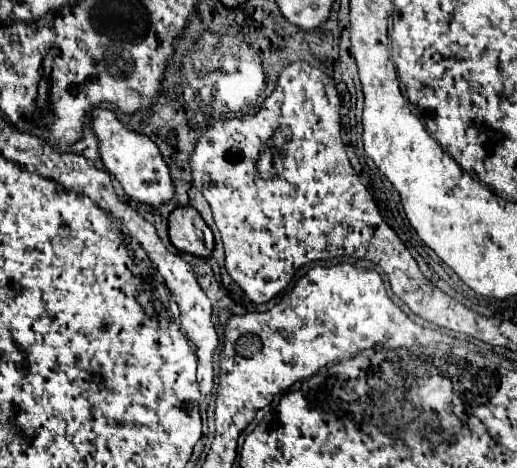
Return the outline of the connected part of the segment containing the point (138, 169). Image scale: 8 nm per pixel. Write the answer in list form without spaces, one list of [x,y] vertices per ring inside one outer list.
[[[95,108],[91,114],[91,130],[95,132],[99,140],[99,154],[105,164],[105,168],[121,182],[123,190],[145,204],[161,206],[163,202],[169,202],[173,198],[173,182],[169,178],[169,168],[165,166],[159,148],[153,140],[149,140],[145,134],[133,132],[125,128],[113,110],[107,108]]]

